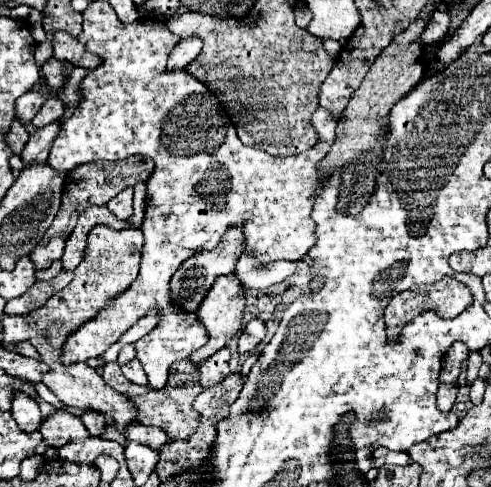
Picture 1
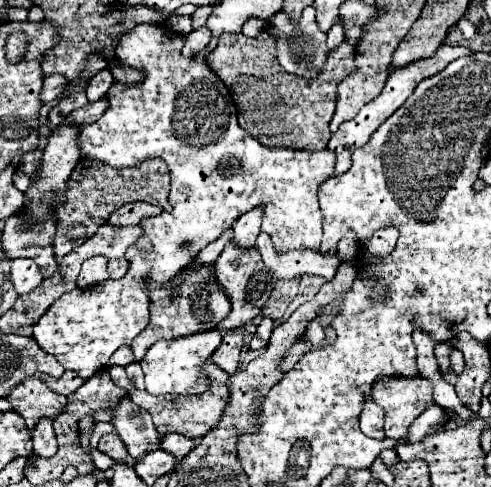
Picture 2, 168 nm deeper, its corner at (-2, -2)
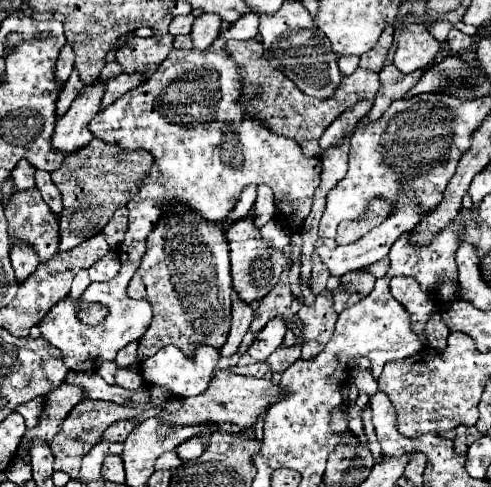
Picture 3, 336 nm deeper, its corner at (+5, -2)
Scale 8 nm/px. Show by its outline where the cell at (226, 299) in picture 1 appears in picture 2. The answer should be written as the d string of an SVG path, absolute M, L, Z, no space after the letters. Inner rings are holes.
M228 243L224 247L214 269L216 269L216 277L220 279L220 283L224 283L224 291L228 291L228 295L232 299L232 311L224 319L224 323L220 323L220 329L230 331L232 327L244 327L260 313L260 309L264 307L264 303L270 297L270 291L274 287L272 271L264 267L260 251L256 247L242 247L236 243Z

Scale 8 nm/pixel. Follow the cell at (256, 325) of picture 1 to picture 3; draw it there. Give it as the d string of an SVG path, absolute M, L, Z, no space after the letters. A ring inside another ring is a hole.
M271 319L255 337L255 341L249 347L249 355L255 361L265 361L283 341L287 331L287 325L283 319Z

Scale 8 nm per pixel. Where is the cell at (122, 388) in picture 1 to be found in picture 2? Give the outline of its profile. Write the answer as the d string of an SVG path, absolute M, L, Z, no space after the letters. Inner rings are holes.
M208 361L208 363L204 365L204 373L212 379L212 387L210 387L210 391L206 391L204 395L178 395L177 397L168 394L164 396L153 396L146 390L136 389L133 383L130 383L130 379L126 377L124 367L110 367L108 371L110 371L112 381L114 381L118 387L124 387L130 399L152 415L154 425L156 425L156 429L158 429L162 435L166 435L166 433L180 433L180 435L190 437L190 439L194 439L194 437L204 437L204 435L206 435L210 429L214 429L216 423L220 421L220 417L222 417L222 413L224 413L224 407L226 407L226 403L228 403L228 397L230 397L230 389L228 389L228 379L230 379L230 375L228 375L224 369L220 369L216 363L212 363L212 361Z

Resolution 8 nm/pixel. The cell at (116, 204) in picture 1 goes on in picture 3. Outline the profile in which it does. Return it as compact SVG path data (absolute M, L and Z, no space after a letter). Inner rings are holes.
M119 207L119 209L113 213L111 221L109 221L109 223L105 225L105 229L103 229L105 239L107 239L107 243L109 243L113 249L117 249L117 245L123 241L125 229L127 229L127 207Z

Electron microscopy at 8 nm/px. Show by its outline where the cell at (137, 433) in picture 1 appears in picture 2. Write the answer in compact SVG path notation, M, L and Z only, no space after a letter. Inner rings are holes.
M176 433L164 435L164 439L162 439L162 449L172 453L172 455L176 455L176 459L184 459L196 445L198 445L198 441L182 437L182 435L176 435Z

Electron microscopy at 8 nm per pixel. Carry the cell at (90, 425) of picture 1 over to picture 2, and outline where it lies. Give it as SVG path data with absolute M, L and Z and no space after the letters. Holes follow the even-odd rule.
M118 435L102 437L98 443L98 451L108 455L110 459L114 459L116 463L126 463L126 459L128 459L128 451L126 451L126 447Z

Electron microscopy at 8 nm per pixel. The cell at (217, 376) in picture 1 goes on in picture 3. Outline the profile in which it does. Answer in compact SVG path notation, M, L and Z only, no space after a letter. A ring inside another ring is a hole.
M233 295L233 319L231 319L231 331L227 335L227 341L225 345L219 349L219 355L221 357L231 357L237 353L239 345L241 345L241 339L243 335L247 333L249 325L251 325L251 319L253 319L253 309L243 303L237 295Z

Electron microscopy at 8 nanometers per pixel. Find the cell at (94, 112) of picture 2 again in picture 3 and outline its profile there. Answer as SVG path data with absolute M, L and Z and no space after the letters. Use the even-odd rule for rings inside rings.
M121 73L119 77L107 81L107 87L105 87L105 93L103 93L103 99L101 99L101 109L109 107L117 97L121 97L127 91L131 91L139 83L141 83L139 75L125 75L125 73Z

